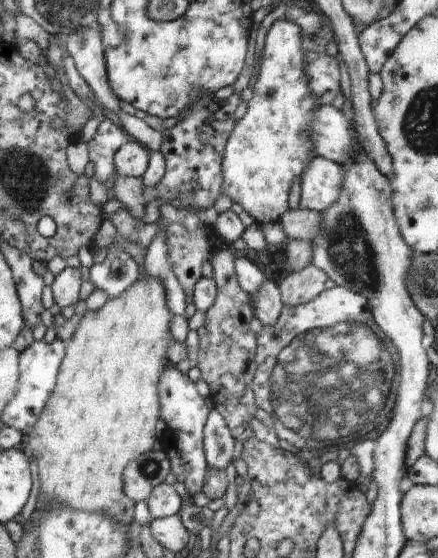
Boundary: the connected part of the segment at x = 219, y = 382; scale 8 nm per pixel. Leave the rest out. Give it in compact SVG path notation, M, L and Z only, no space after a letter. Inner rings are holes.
M232 249L217 250L209 260L213 266L211 279L217 286L217 296L215 304L206 313L205 323L197 330L199 354L195 367L201 372L201 379L209 385L211 400L219 414L225 418L231 435L235 440L244 441L243 433L258 410L252 388L257 368L257 342L250 328L250 322L254 318L253 300L239 287L235 275L236 257Z

